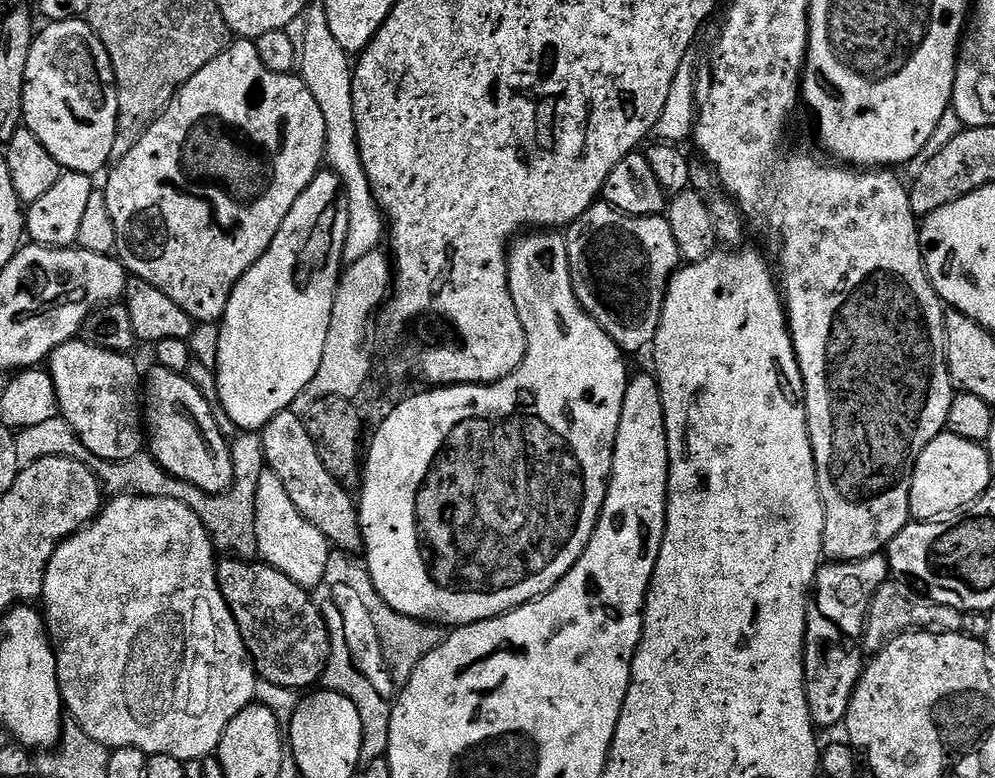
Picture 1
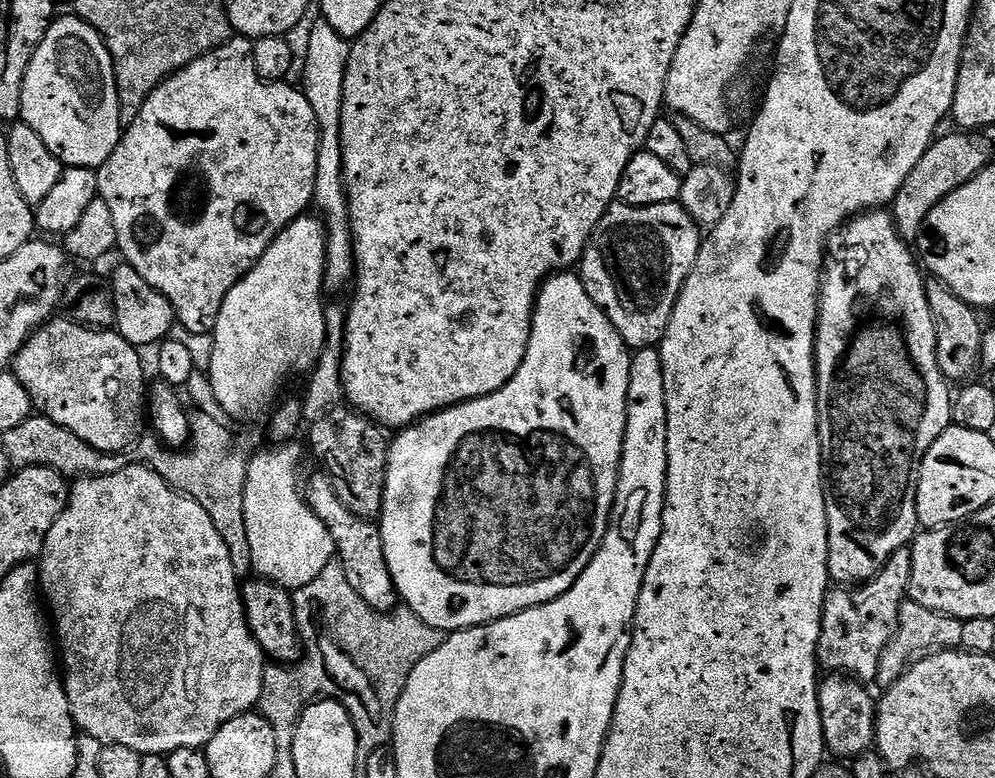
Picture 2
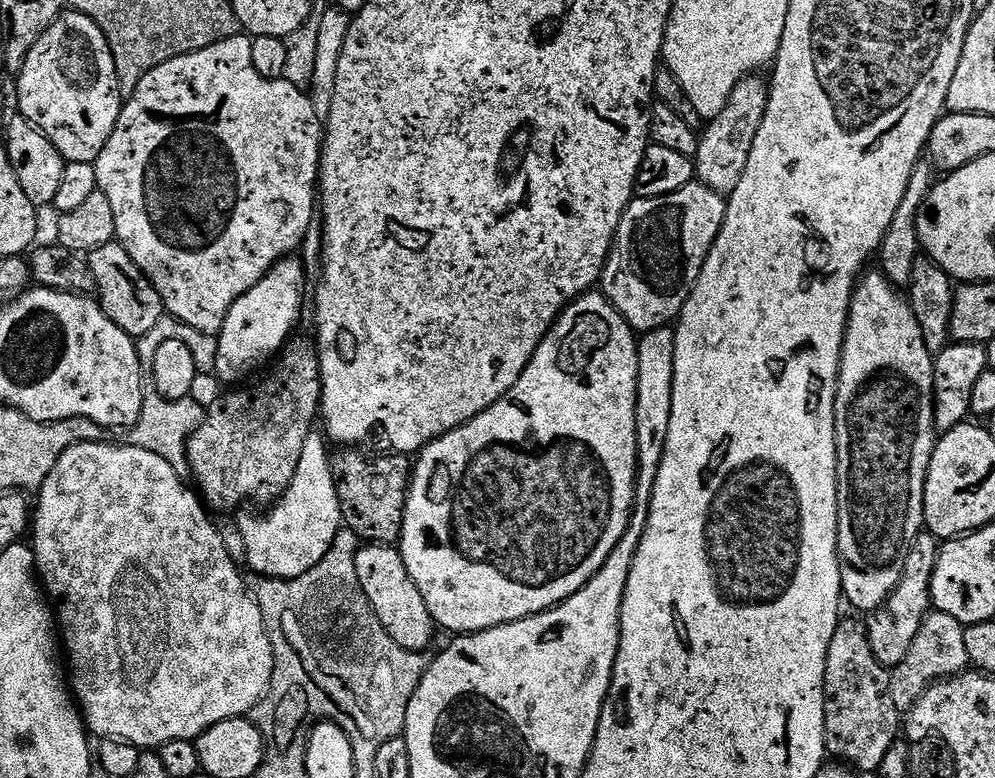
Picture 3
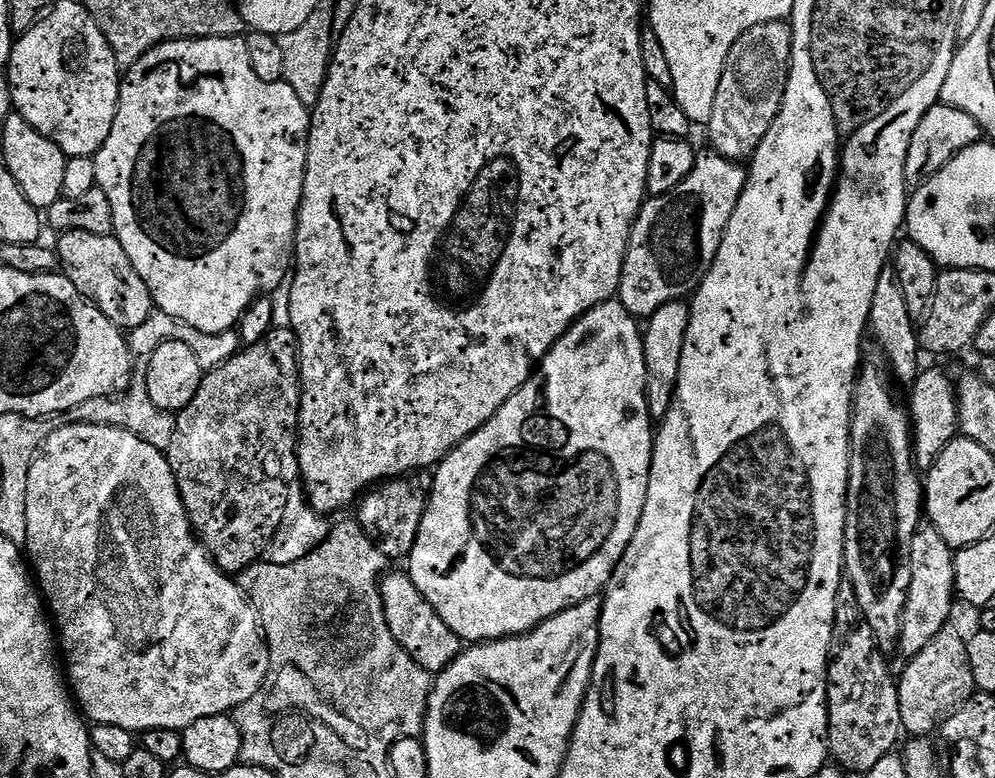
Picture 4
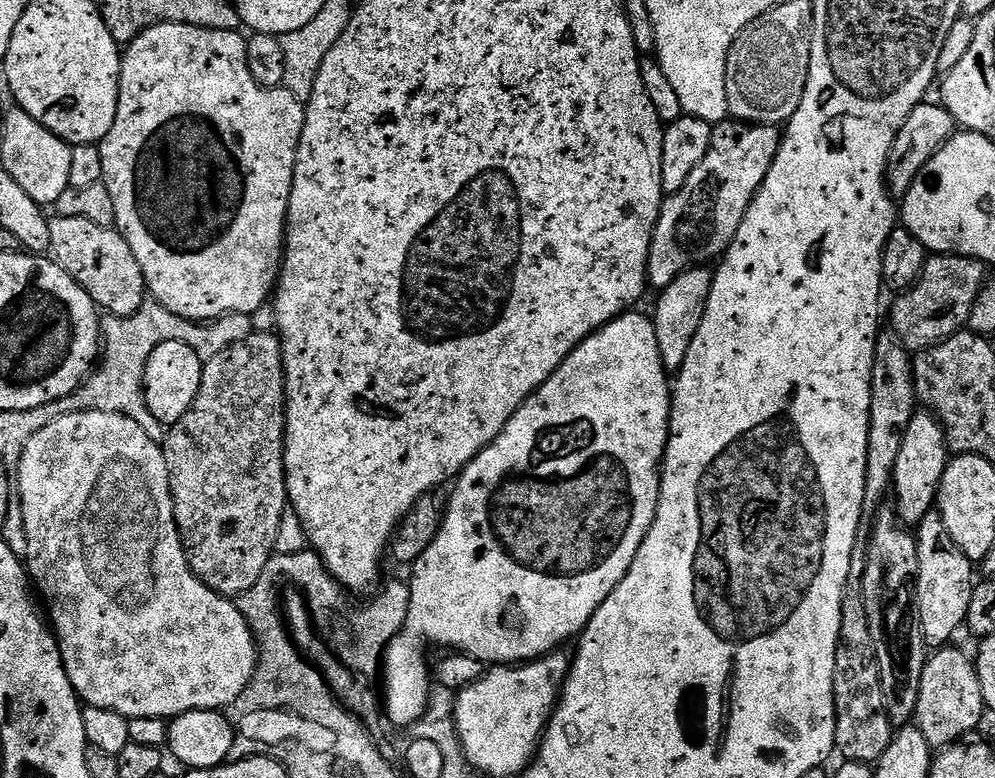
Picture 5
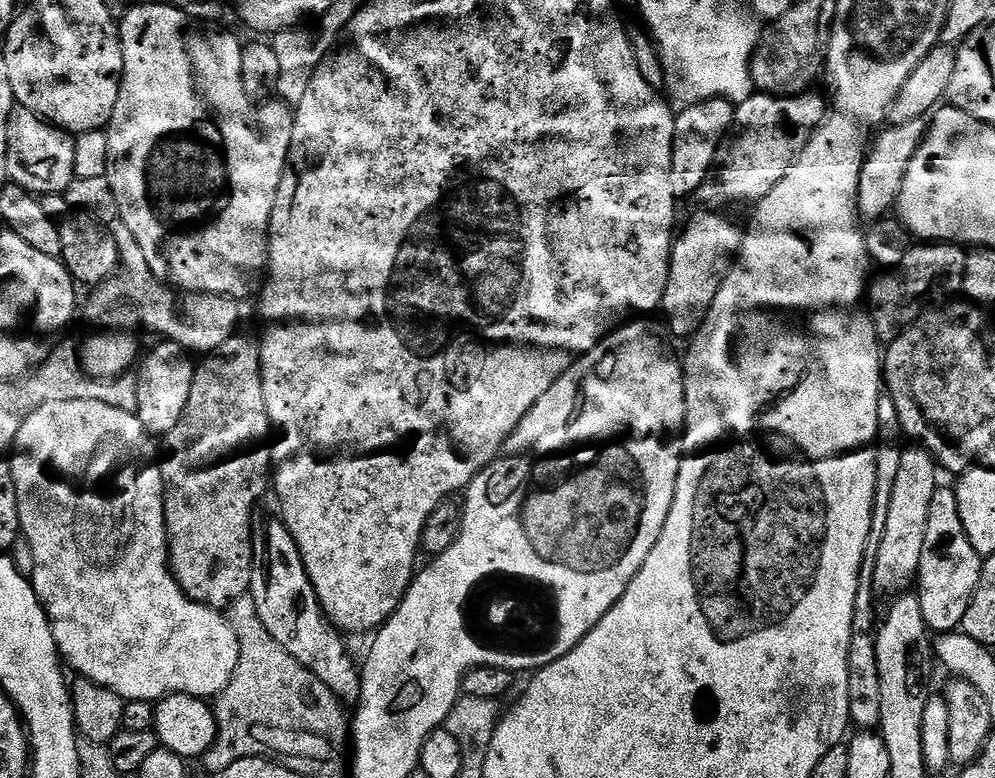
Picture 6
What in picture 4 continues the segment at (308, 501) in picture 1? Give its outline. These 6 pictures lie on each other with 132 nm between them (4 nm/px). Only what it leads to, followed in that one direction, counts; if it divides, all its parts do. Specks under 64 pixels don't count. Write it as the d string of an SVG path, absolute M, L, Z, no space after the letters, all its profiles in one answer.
M389 571L380 581L380 597L386 614L386 626L390 626L394 642L398 642L398 646L402 646L402 650L406 650L406 654L410 654L410 658L422 666L422 670L433 674L445 672L460 657L466 647L465 641L454 634L454 630L450 630L442 618L438 618L434 606L426 602L422 590L414 586L407 571Z

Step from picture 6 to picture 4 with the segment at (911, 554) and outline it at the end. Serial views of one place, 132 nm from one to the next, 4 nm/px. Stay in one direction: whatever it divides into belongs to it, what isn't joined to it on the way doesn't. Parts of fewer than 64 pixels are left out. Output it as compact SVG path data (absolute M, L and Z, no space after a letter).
M925 367L920 377L911 384L912 401L907 401L906 407L910 413L912 422L912 454L916 458L916 467L921 473L928 473L934 466L934 462L950 446L950 442L957 439L960 432L960 401L958 399L958 384L955 379L951 380L940 368Z

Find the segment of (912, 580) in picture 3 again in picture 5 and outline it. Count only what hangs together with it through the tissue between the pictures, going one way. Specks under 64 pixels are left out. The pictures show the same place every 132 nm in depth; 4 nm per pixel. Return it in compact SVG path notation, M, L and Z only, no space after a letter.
M933 510L928 512L926 518L922 523L915 529L914 532L916 538L916 549L918 550L918 570L916 571L916 586L914 589L914 599L916 601L916 616L920 620L920 629L924 635L924 643L929 649L939 650L945 646L951 645L952 640L956 636L956 631L959 628L963 629L965 627L966 621L968 619L968 611L970 610L970 598L972 597L972 589L974 587L974 579L972 580L972 568L974 568L973 561L966 558L966 554L962 554L962 550L958 550L958 546L954 546L954 538L950 538L950 530L946 530L946 526L942 522L939 511Z

